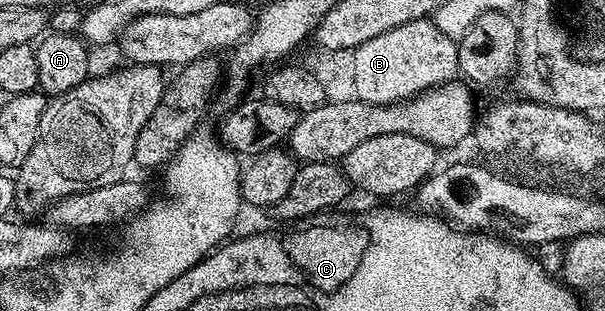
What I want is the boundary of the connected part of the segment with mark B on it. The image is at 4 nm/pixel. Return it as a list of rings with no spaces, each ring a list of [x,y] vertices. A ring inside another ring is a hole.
[[[419,20],[381,33],[355,49],[358,99],[369,104],[403,102],[452,82],[459,72],[458,42],[445,37],[432,20]]]

